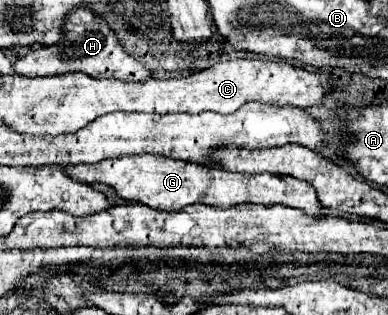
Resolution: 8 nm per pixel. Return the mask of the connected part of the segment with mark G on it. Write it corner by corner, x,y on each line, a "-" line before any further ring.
161,154
123,156
123,158
103,160
97,164
67,166
65,170
77,182
107,184
121,198
135,200
159,210
181,210
191,204
211,204
217,208
231,208
243,202
253,202
263,206
283,204
283,206
299,208
309,216
321,216
321,210
323,210
311,182
297,180
293,176
283,176
283,174
237,174
225,168
199,166
193,162
173,160

